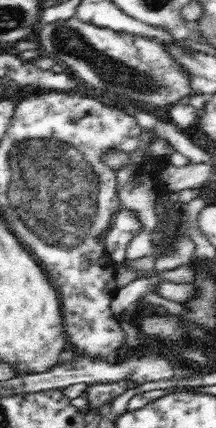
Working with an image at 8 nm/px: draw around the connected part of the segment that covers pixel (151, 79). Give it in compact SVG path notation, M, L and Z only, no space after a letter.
M56 19L53 23L44 23L37 27L35 33L38 39L40 55L51 56L58 62L66 63L72 70L71 74L77 79L82 79L84 84L122 95L130 100L150 104L154 108L168 108L178 104L185 97L193 97L197 92L192 89L189 76L181 71L178 63L162 48L160 42L152 38L142 38L130 33L119 32L106 27L98 27L90 22L77 19Z

